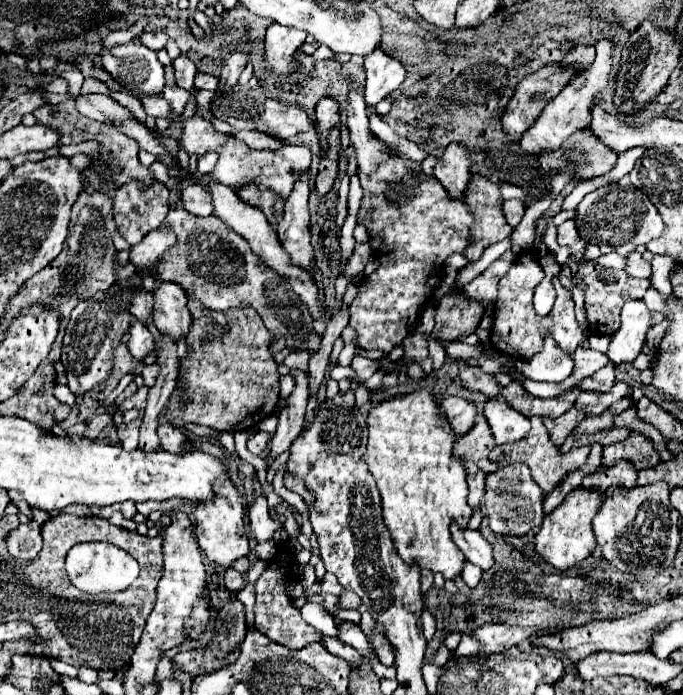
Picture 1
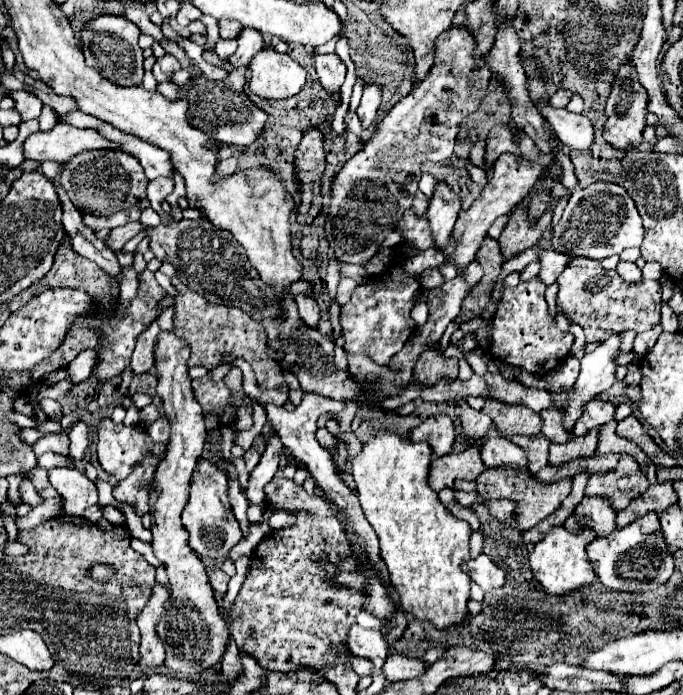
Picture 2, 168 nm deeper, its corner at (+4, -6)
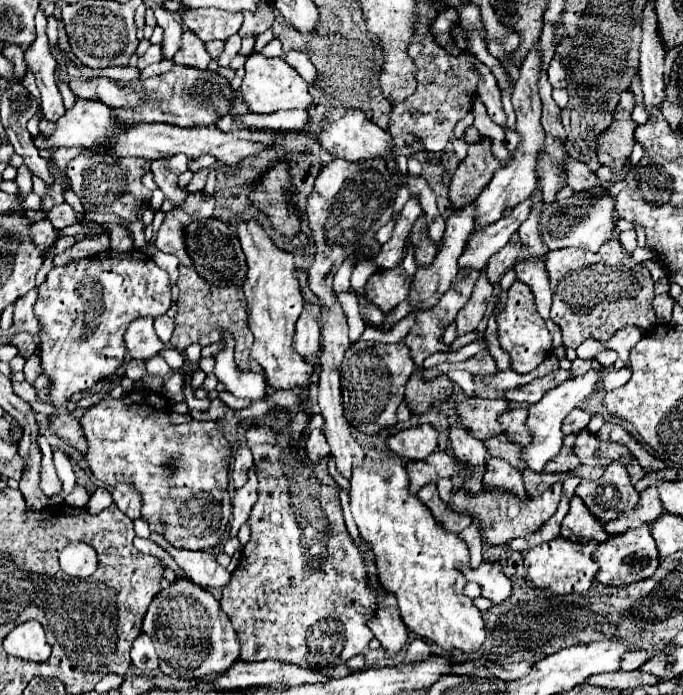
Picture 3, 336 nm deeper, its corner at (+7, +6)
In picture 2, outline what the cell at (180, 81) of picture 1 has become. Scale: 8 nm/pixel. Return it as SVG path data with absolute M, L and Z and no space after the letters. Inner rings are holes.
M166 54L166 56L162 56L162 58L156 60L152 72L154 72L154 76L156 76L158 82L172 82L174 72L178 72L180 68L182 68L180 62L178 62L174 56Z

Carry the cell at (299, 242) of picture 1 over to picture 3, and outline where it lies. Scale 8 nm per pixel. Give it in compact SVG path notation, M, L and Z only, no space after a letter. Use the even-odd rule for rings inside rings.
M305 310L301 314L301 318L297 320L297 332L293 338L293 350L301 356L301 358L311 358L319 352L319 324L317 320Z

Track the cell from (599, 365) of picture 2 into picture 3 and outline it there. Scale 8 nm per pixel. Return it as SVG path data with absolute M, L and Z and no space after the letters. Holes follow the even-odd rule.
M587 372L585 376L577 376L573 380L567 380L563 382L561 386L553 388L551 392L547 392L537 404L531 404L529 406L529 418L527 418L527 430L529 430L529 436L531 436L531 442L523 448L523 454L521 454L521 460L527 464L527 470L533 470L533 472L541 472L543 466L559 454L561 450L561 442L563 442L563 432L561 432L561 422L565 420L565 416L577 408L583 400L589 398L595 382L601 378L601 372Z

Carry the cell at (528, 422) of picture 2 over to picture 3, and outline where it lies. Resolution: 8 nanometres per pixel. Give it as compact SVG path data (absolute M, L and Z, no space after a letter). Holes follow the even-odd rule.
M465 398L457 404L457 420L461 428L469 430L471 436L479 440L487 440L491 436L501 434L501 426L497 416L509 410L507 400L485 400L485 398Z

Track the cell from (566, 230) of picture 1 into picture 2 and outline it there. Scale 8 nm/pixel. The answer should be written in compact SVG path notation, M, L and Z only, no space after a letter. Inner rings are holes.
M554 248L544 250L540 256L542 268L538 278L542 278L546 284L552 284L558 278L558 274L568 266L568 262L570 262L570 256L564 256L562 252L556 252Z

